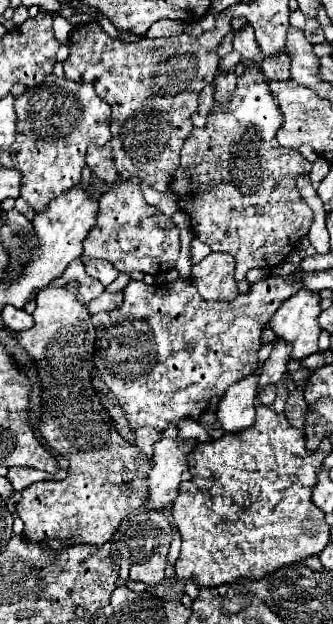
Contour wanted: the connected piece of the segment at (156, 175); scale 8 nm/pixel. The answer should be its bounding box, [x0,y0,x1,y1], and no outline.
[63,17,231,191]

